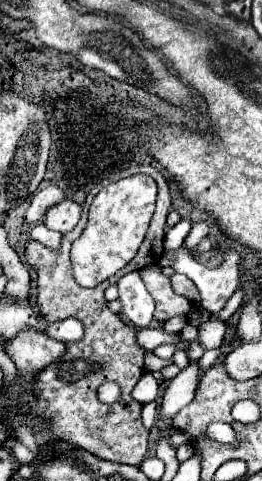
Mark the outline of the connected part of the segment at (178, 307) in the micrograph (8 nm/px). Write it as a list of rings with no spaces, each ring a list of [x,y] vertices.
[[[145,268],[141,270],[141,278],[155,300],[155,320],[167,322],[173,316],[189,316],[195,310],[195,302],[187,300],[173,292],[167,276],[161,274],[161,268]]]

